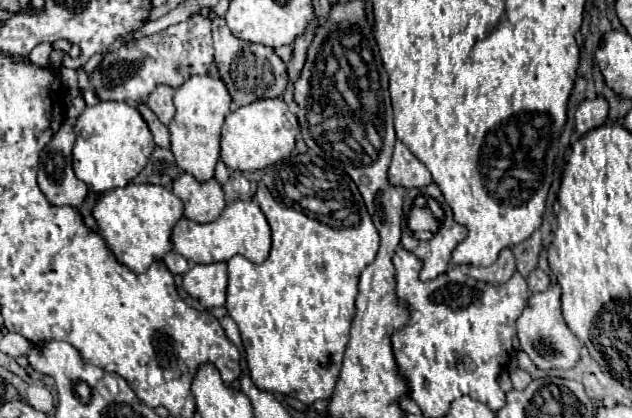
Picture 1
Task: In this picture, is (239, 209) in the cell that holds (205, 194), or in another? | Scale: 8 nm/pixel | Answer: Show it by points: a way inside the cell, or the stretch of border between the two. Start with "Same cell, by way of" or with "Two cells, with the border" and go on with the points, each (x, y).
Two cells, with the border (183, 217), (198, 224), (207, 224), (220, 216), (227, 203)

